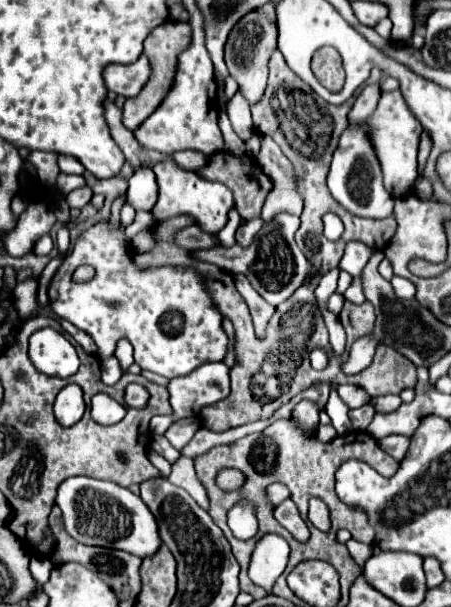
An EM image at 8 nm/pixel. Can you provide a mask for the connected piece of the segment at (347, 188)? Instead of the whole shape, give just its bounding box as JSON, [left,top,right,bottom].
[327,124,393,218]

